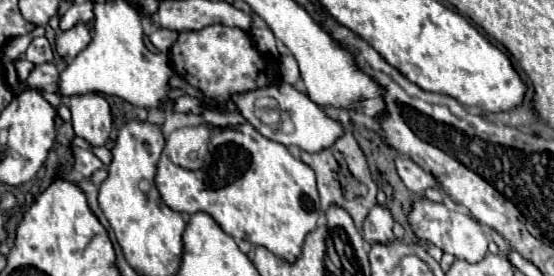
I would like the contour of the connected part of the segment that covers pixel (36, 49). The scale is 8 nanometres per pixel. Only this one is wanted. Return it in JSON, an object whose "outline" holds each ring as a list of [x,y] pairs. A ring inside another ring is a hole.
{"outline":[[[37,37],[31,41],[31,45],[25,51],[25,59],[31,61],[33,65],[41,65],[41,63],[51,63],[53,61],[53,51],[51,45],[47,41],[47,37]]]}

